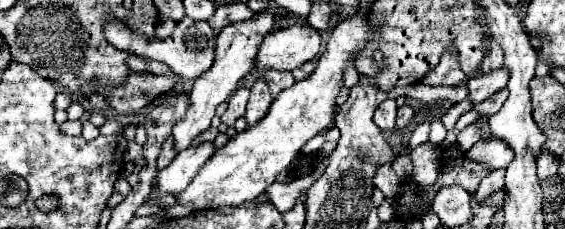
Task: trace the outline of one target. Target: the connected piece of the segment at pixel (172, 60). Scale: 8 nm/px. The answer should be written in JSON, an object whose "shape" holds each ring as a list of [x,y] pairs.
{"shape":[[[184,16],[178,24],[176,30],[172,32],[172,36],[160,40],[160,38],[148,38],[146,36],[138,36],[132,34],[126,24],[114,20],[110,24],[106,24],[106,40],[110,44],[114,44],[116,48],[122,48],[126,52],[134,52],[142,58],[150,58],[150,60],[158,60],[168,64],[176,74],[184,76],[186,80],[196,80],[198,76],[202,76],[202,72],[210,70],[210,64],[214,62],[214,46],[216,46],[216,34],[214,30],[208,26],[208,22],[202,20],[192,20],[188,16]]]}

